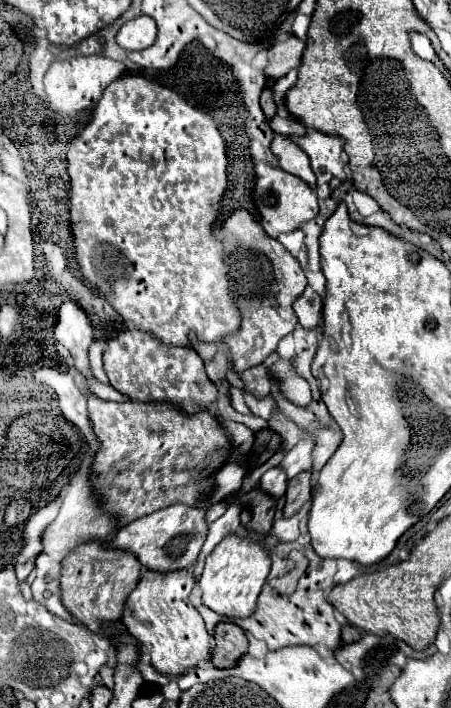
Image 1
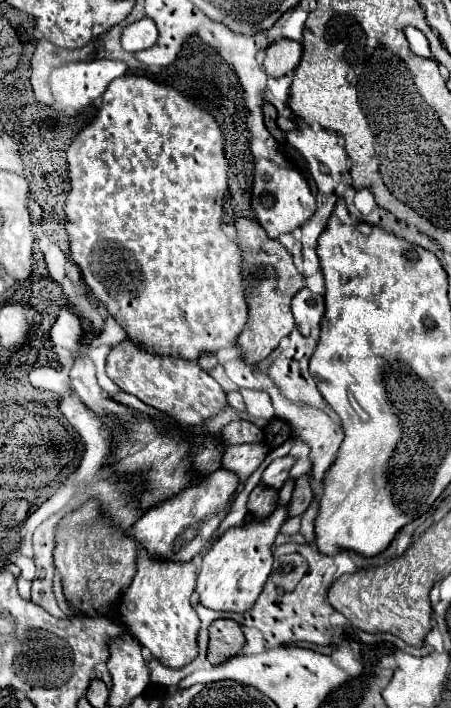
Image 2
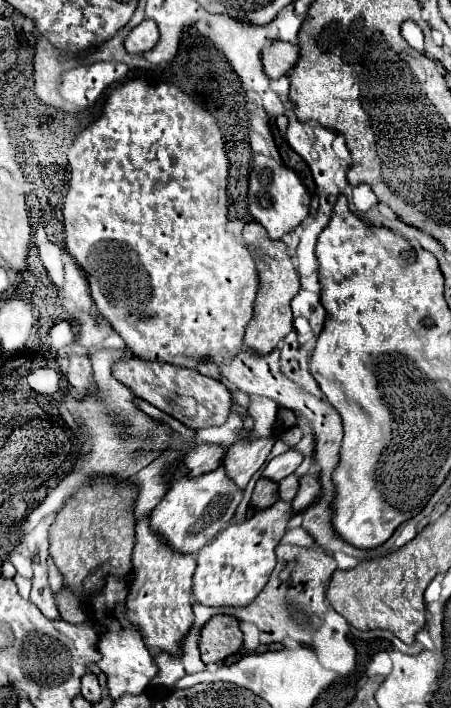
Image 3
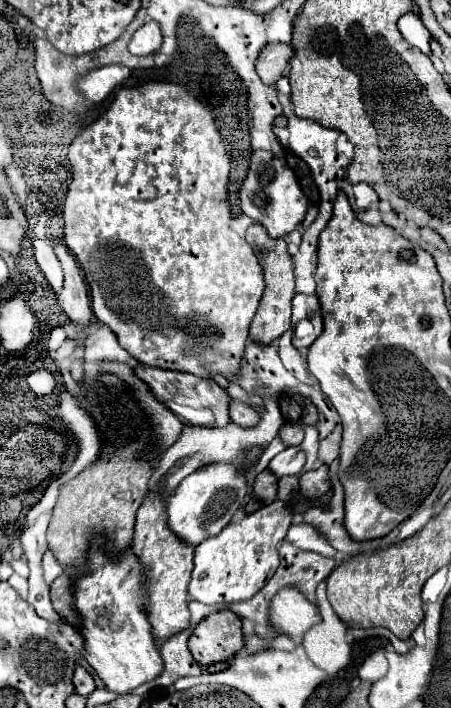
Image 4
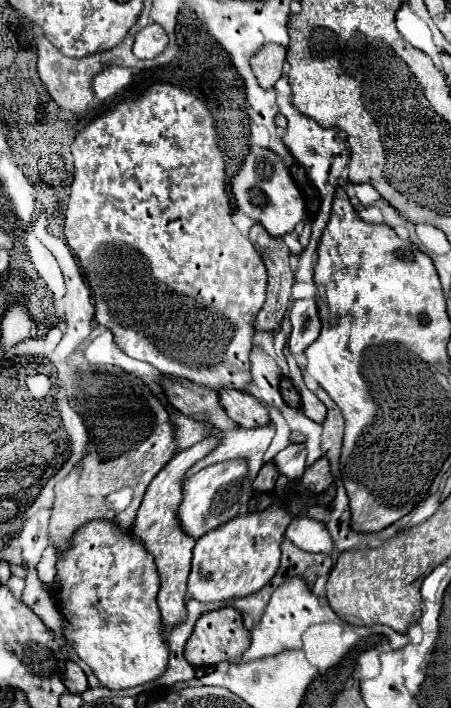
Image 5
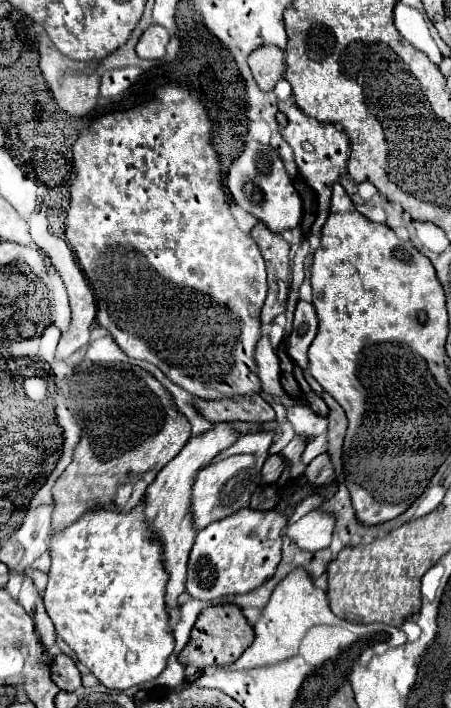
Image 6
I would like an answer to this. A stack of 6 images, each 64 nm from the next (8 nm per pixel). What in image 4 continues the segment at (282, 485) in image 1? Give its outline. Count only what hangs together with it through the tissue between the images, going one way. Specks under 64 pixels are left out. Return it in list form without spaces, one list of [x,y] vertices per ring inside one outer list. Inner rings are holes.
[[[292,446],[292,448],[286,448],[280,454],[276,454],[270,460],[268,470],[278,478],[282,478],[282,476],[298,476],[302,466],[304,466],[304,460],[306,460],[304,452],[298,446]]]

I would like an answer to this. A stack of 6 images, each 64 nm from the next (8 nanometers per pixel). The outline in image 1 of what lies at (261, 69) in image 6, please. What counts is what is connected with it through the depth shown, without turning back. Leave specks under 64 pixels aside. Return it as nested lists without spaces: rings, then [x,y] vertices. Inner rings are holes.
[[[288,36],[282,40],[276,40],[268,48],[268,66],[266,66],[266,76],[278,80],[286,76],[290,70],[300,66],[304,52],[304,42],[298,40],[296,36]]]

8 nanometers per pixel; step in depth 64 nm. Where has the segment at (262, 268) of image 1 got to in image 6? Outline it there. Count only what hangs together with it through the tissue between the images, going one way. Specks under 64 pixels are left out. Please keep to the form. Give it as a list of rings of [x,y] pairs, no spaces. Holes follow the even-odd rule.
[[[262,222],[252,228],[250,236],[266,260],[268,296],[260,314],[260,322],[270,324],[278,314],[286,312],[290,292],[290,244],[280,234],[270,232]]]

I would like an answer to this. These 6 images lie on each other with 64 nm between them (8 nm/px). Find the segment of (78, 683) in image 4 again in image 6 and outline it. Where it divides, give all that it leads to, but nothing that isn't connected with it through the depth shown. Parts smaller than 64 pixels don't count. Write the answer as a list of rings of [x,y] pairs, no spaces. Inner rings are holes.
[[[64,654],[56,656],[56,662],[50,672],[52,672],[52,680],[66,692],[74,692],[82,686],[82,676],[80,676],[76,664]]]

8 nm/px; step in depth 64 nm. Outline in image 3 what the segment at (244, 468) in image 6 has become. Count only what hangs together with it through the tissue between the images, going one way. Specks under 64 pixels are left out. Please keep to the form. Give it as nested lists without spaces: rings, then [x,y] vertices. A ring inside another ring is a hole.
[[[218,466],[214,472],[208,472],[204,476],[182,476],[176,484],[172,484],[170,492],[166,492],[162,502],[150,512],[148,524],[150,530],[162,536],[174,552],[194,554],[230,524],[240,500],[242,490],[234,484],[226,470]]]

